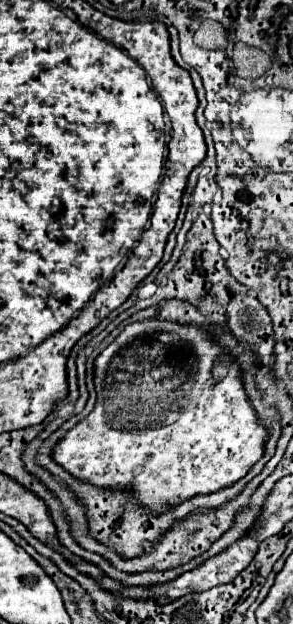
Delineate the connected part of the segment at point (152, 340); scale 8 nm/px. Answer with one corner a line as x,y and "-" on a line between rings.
159,318
129,324
95,360
95,388
95,410
53,448
53,460
95,486
131,486
137,502
153,512
237,482
263,454
267,428
259,424
245,396
239,366
193,326

